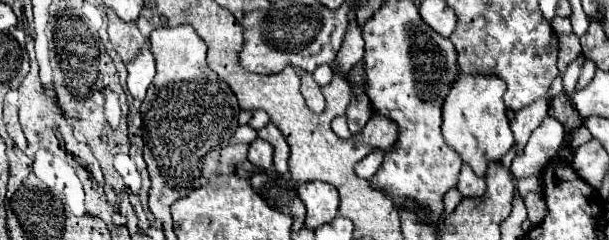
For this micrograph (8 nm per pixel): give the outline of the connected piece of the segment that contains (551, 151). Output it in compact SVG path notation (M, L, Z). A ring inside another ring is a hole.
M547 115L541 125L531 133L529 143L525 147L525 153L521 157L513 159L511 171L517 179L539 175L543 167L555 159L555 155L561 151L563 145L563 125Z

